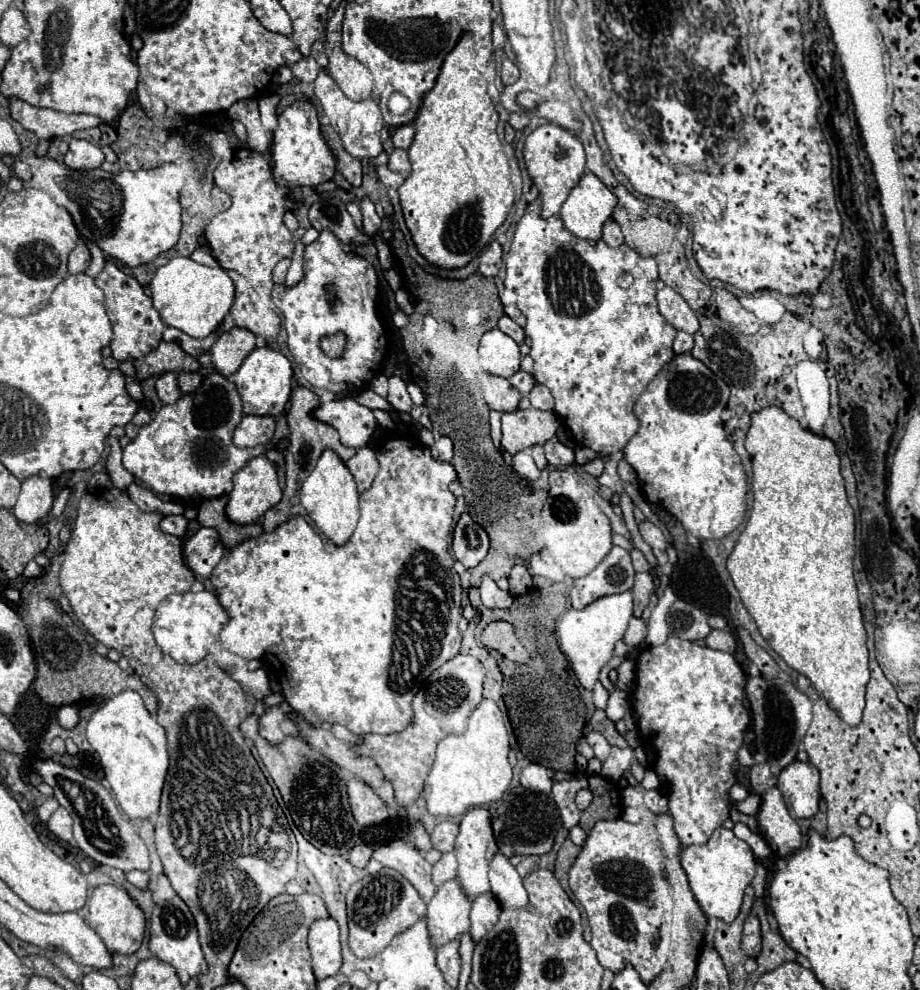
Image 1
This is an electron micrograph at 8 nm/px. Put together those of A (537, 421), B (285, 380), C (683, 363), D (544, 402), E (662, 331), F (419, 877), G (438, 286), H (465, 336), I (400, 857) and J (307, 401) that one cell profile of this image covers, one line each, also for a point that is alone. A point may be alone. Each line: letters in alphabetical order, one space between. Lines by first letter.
A
B
C
D
E
F I
G H
J

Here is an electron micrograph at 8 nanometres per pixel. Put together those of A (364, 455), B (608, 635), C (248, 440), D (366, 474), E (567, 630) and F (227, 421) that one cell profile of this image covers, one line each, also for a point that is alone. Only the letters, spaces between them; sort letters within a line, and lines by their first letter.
A D
B E
C
F

